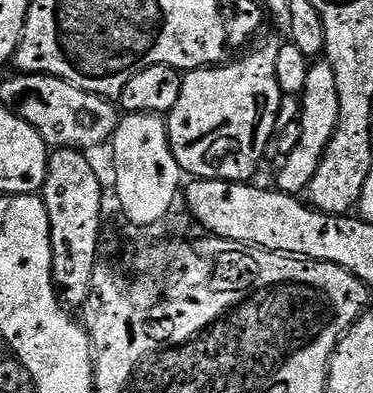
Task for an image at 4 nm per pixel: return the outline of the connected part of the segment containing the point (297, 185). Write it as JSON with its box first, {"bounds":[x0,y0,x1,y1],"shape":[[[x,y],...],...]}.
{"bounds":[277,59,339,195],"shape":[[[325,59],[314,62],[305,79],[305,87],[301,94],[303,114],[297,117],[299,123],[299,142],[287,157],[282,158],[279,169],[277,188],[280,193],[303,195],[310,190],[313,175],[317,175],[317,167],[325,155],[325,147],[329,147],[329,139],[337,127],[339,104],[337,103],[337,79],[333,75],[333,67]]]}

